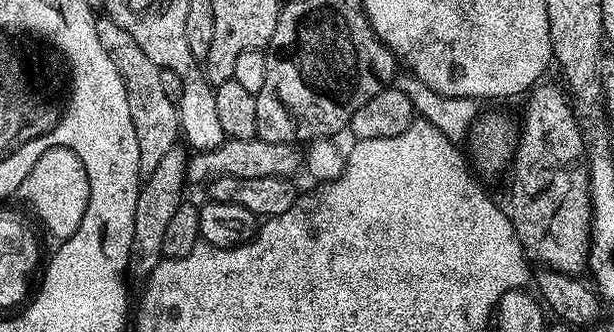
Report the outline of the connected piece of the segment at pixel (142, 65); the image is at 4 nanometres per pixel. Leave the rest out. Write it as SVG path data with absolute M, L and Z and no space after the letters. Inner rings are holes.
M109 17L96 18L96 37L100 37L100 46L108 57L112 57L112 65L116 65L120 81L124 81L124 93L128 93L128 113L132 113L132 125L136 125L136 141L140 145L138 174L145 177L155 172L164 153L168 153L168 149L179 140L178 108L175 100L164 94L164 84L160 82L163 68L157 67L152 57L148 57L148 53L136 45L136 37L120 29L120 25Z

